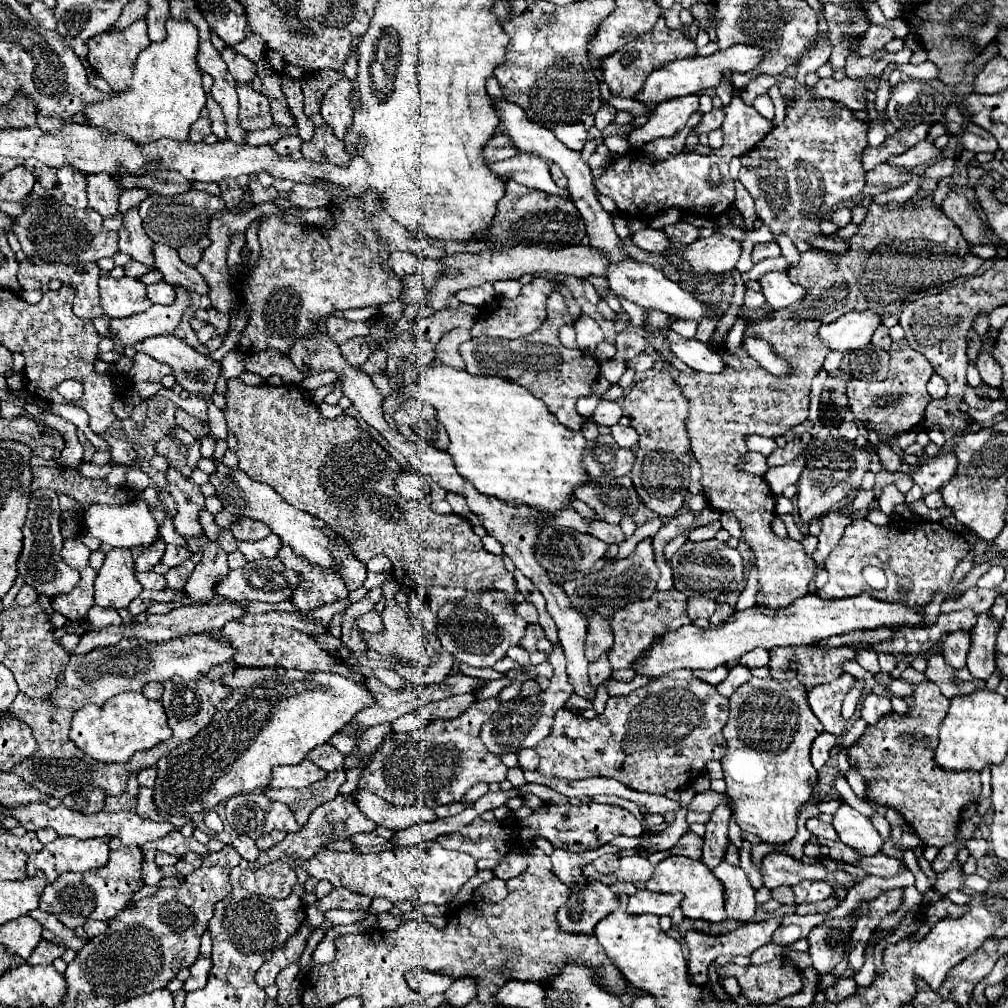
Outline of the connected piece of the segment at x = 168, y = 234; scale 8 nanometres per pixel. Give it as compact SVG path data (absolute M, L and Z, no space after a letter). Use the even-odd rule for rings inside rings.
M190 189L188 193L180 193L180 195L172 195L172 197L152 193L138 206L138 209L143 218L144 230L150 239L154 243L164 243L168 247L178 249L180 245L198 243L208 231L210 217L218 211L226 211L226 205L216 195Z

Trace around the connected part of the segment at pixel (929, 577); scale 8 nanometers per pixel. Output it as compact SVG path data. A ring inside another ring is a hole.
M860 519L844 531L840 543L832 549L824 567L830 573L828 583L816 591L818 597L826 601L840 599L840 597L856 597L856 593L872 593L872 597L880 601L892 601L900 605L920 605L926 607L934 593L952 581L952 573L958 561L970 551L964 537L956 531L946 529L942 523L934 521L914 521L914 523L890 523L890 525L872 525L866 519ZM878 551L888 553L888 561L878 559ZM866 565L880 567L888 577L888 587L884 591L870 589L862 577L862 569Z

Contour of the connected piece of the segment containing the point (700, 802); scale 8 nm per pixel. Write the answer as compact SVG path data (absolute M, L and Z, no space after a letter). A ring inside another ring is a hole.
M712 789L710 791L704 791L704 793L696 793L696 797L692 799L692 803L686 807L688 811L704 811L704 813L712 813L716 809L718 803L722 801L728 801L728 795L726 793L714 793Z

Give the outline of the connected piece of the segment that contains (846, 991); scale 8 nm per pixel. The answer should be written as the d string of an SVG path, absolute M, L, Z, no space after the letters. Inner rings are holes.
M838 977L838 979L834 981L834 985L824 991L824 995L828 997L828 1001L838 1003L838 1001L850 997L850 995L856 991L856 987L858 987L858 985L856 985L854 977Z

